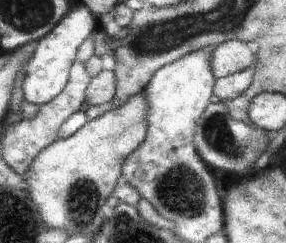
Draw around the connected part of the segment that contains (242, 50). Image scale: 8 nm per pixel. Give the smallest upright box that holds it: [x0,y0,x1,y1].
[211,40,256,79]

